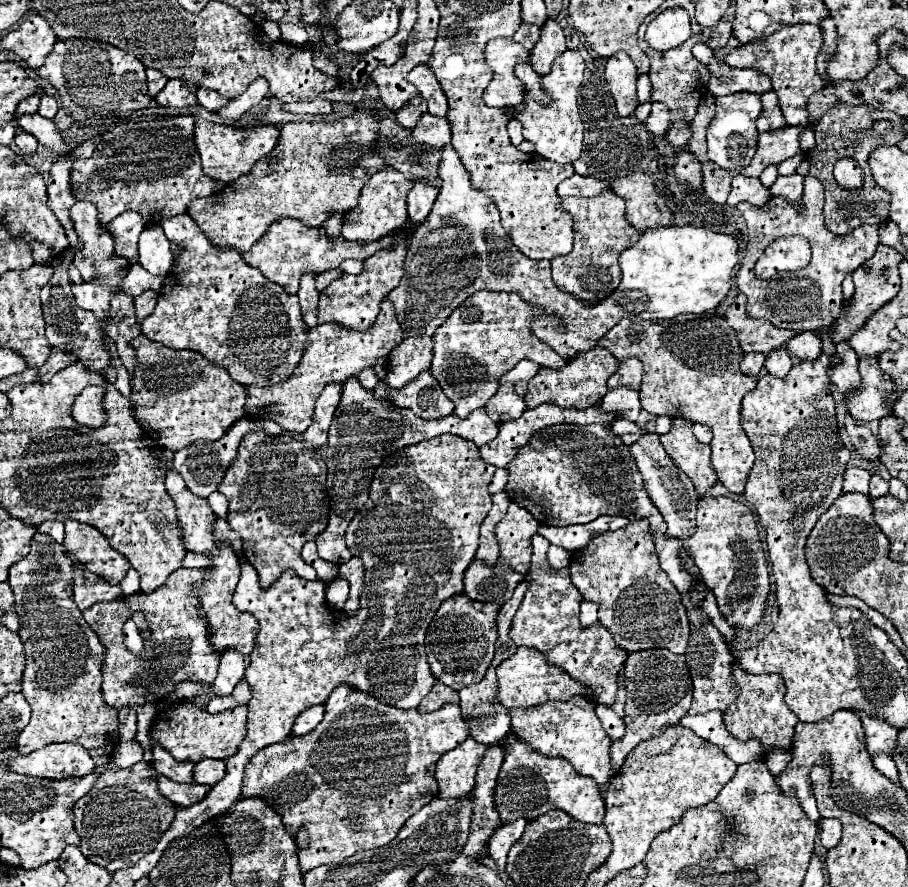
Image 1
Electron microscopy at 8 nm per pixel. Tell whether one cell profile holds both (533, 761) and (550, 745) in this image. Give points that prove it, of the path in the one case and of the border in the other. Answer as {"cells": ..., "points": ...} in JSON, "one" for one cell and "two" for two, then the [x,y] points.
{"cells":"two","points":[[519,737],[520,740],[529,744],[533,749],[544,754],[544,756],[565,758],[569,763],[572,763]]}

